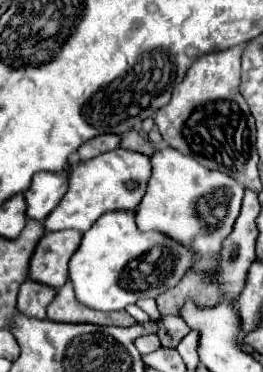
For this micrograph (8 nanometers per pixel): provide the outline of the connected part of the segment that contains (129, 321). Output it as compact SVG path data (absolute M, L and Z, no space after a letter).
M66 282L54 296L48 306L48 318L52 322L66 322L66 324L114 324L114 326L132 326L136 320L126 312L96 312L76 302L72 284Z

